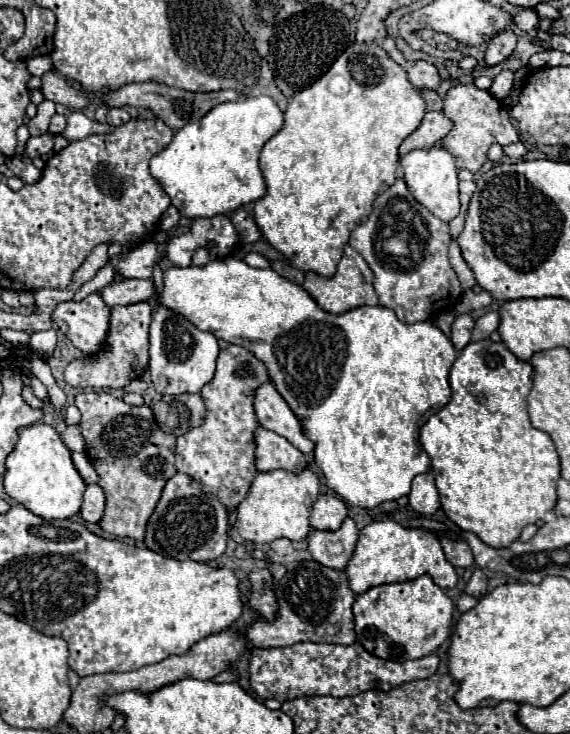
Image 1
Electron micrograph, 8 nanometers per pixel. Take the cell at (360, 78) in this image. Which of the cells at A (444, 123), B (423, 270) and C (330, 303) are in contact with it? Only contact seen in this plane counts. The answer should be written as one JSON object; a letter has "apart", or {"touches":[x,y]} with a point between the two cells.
{"A":{"touches":[410,133]},"B":{"touches":[371,209]},"C":{"touches":[336,267]}}

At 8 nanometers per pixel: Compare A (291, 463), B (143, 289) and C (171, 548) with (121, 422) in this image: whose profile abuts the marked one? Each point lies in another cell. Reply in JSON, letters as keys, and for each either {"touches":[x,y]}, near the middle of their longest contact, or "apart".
{"A":"apart","B":"apart","C":{"touches":[155,505]}}

